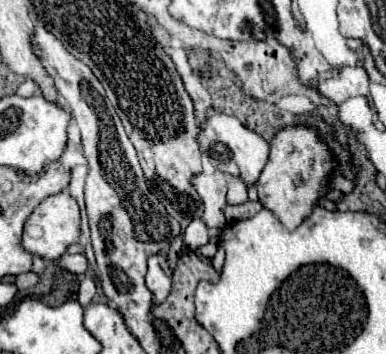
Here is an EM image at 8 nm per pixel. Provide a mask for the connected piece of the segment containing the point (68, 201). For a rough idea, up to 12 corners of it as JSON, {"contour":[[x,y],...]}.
{"contour":[[67,191],[41,201],[21,245],[57,261],[79,241],[79,205]]}

